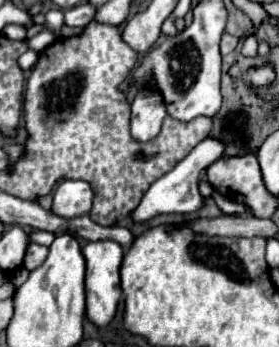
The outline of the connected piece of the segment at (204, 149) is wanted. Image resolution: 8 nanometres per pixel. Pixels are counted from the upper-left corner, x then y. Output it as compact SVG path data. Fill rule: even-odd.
M211 137L201 141L179 165L175 165L175 169L171 169L169 173L159 177L149 187L149 191L143 195L143 201L133 211L133 219L135 221L147 221L159 213L181 213L181 215L185 215L185 213L199 211L205 205L205 197L197 189L199 173L203 169L207 169L213 161L217 161L221 157L221 153L223 153L223 145L219 145L219 141L211 141Z

